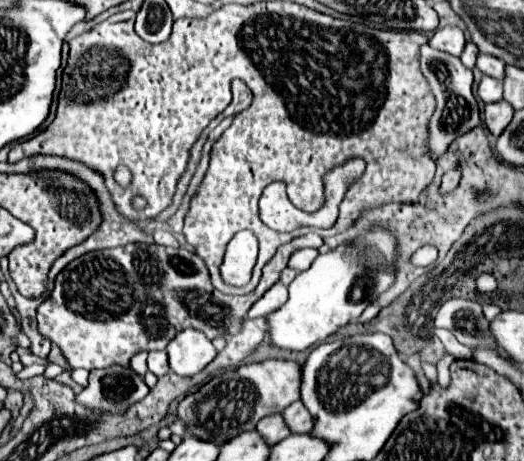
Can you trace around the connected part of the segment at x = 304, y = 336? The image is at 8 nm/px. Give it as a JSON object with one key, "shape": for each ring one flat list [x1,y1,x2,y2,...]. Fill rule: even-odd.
{"shape":[[381,228,369,232,365,242,357,246,335,248,329,254,321,254,309,270,299,272,289,284,289,300,265,318,271,346,303,352,309,346,329,338,351,320,357,320,361,312,393,284,395,256,395,240]]}

